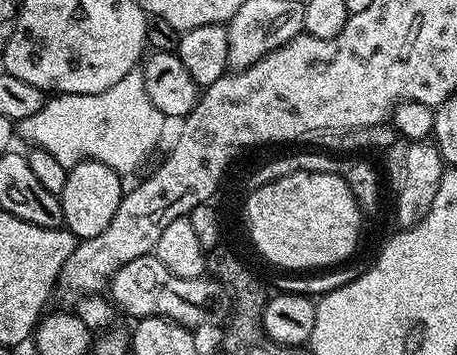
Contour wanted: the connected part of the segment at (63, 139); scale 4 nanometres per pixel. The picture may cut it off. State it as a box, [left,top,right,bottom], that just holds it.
[16,71,168,175]

